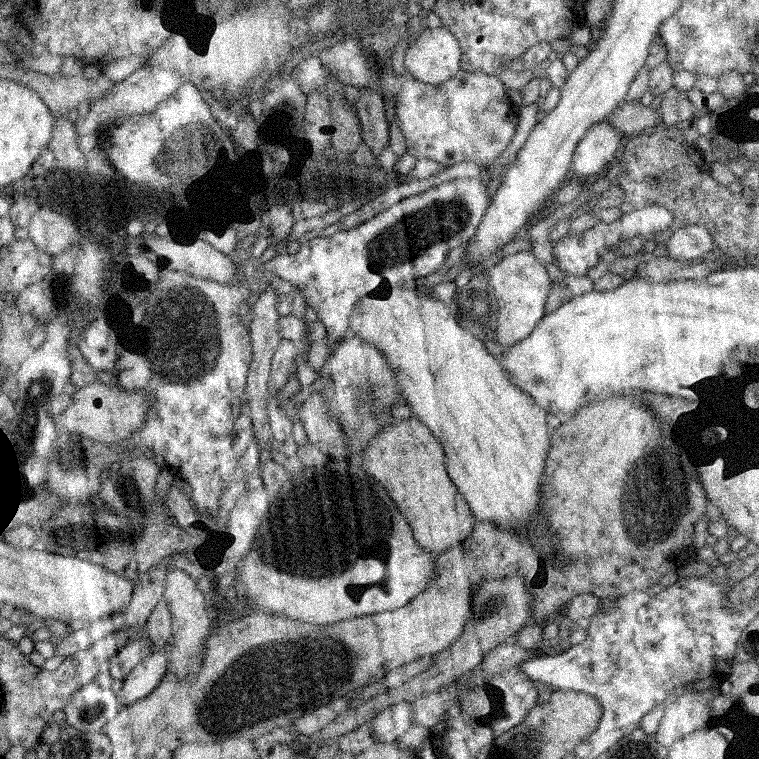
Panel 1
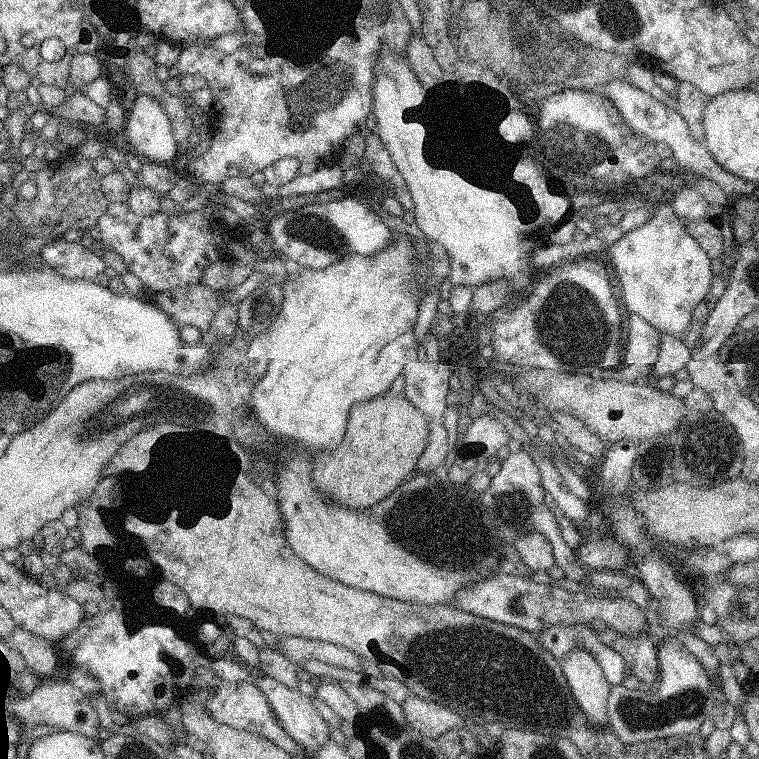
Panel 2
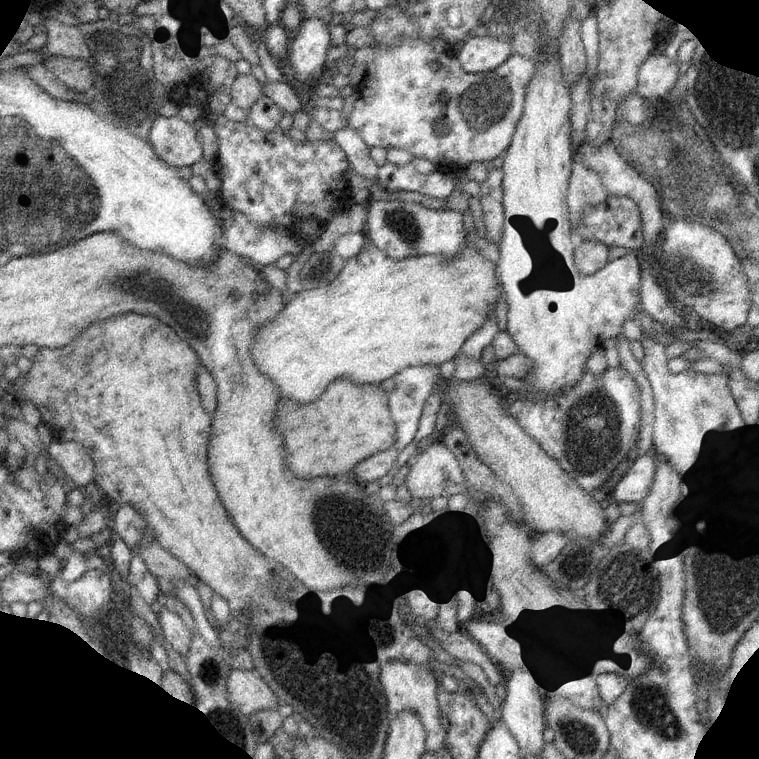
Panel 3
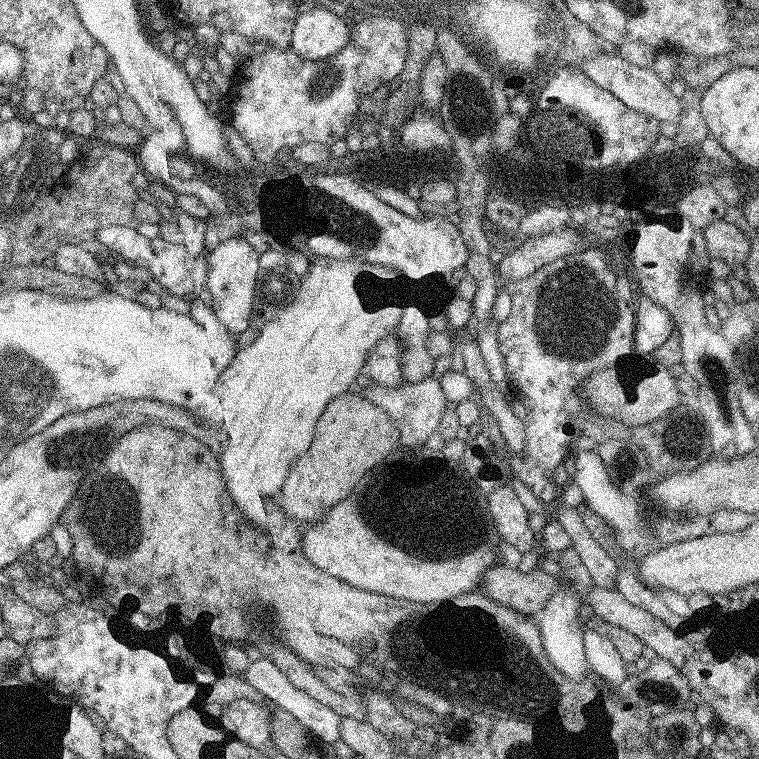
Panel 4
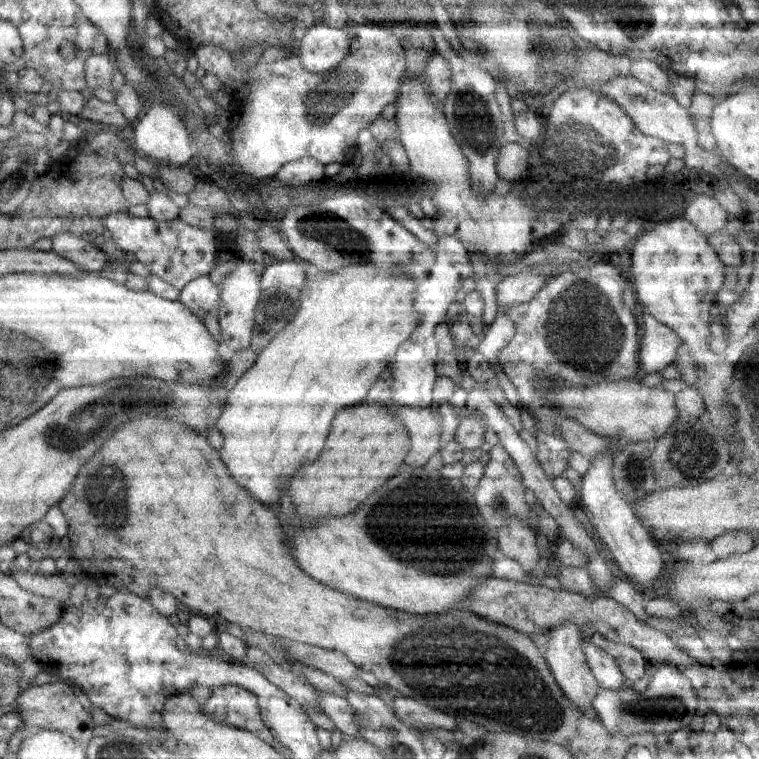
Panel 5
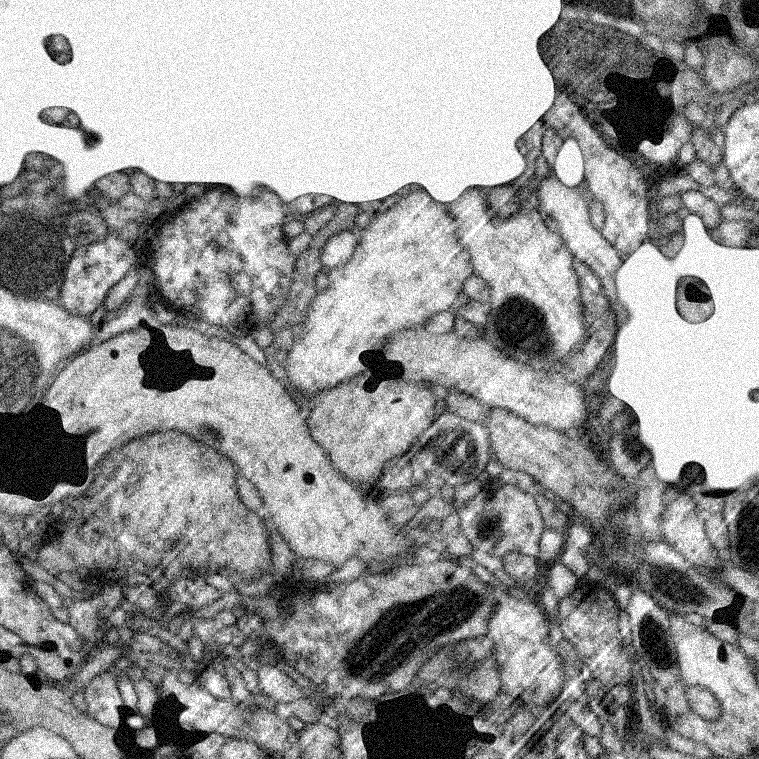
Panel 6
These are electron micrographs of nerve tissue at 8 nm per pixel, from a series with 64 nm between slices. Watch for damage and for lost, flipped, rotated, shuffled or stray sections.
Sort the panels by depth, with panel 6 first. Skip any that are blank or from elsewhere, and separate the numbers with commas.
6, 3, 2, 5, 4, 1

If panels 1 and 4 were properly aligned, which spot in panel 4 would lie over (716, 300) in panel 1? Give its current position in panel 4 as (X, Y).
(48, 318)

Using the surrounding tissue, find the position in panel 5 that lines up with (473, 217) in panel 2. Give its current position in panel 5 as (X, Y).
(488, 217)

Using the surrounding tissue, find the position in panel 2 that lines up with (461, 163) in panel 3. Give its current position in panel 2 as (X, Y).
(337, 150)

